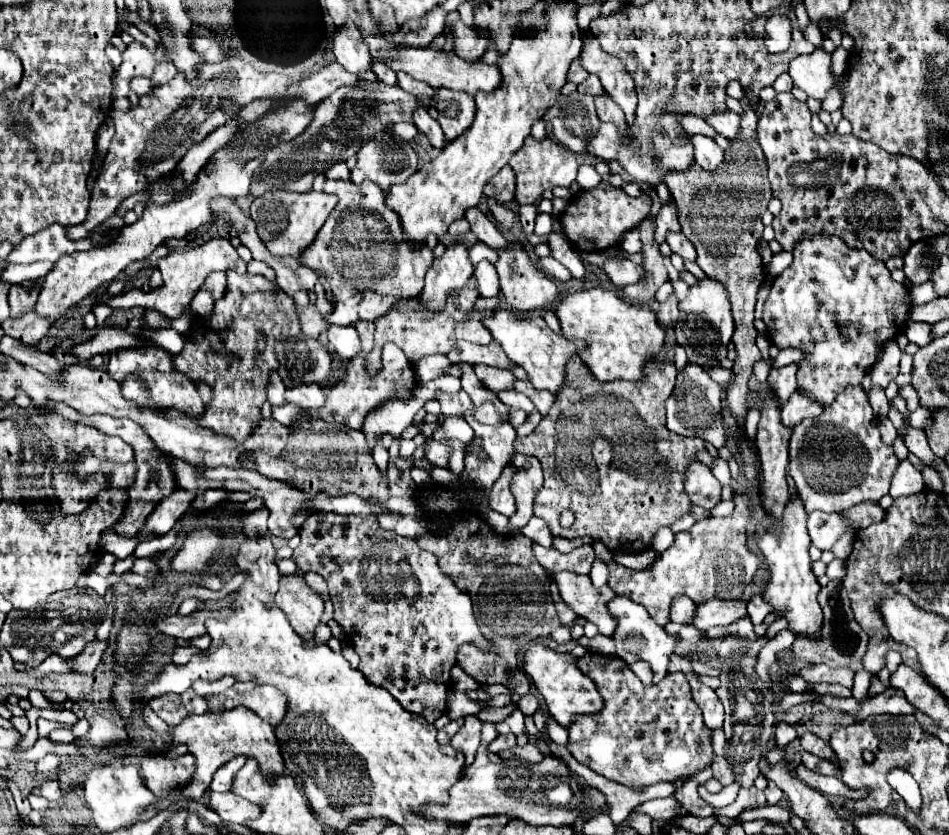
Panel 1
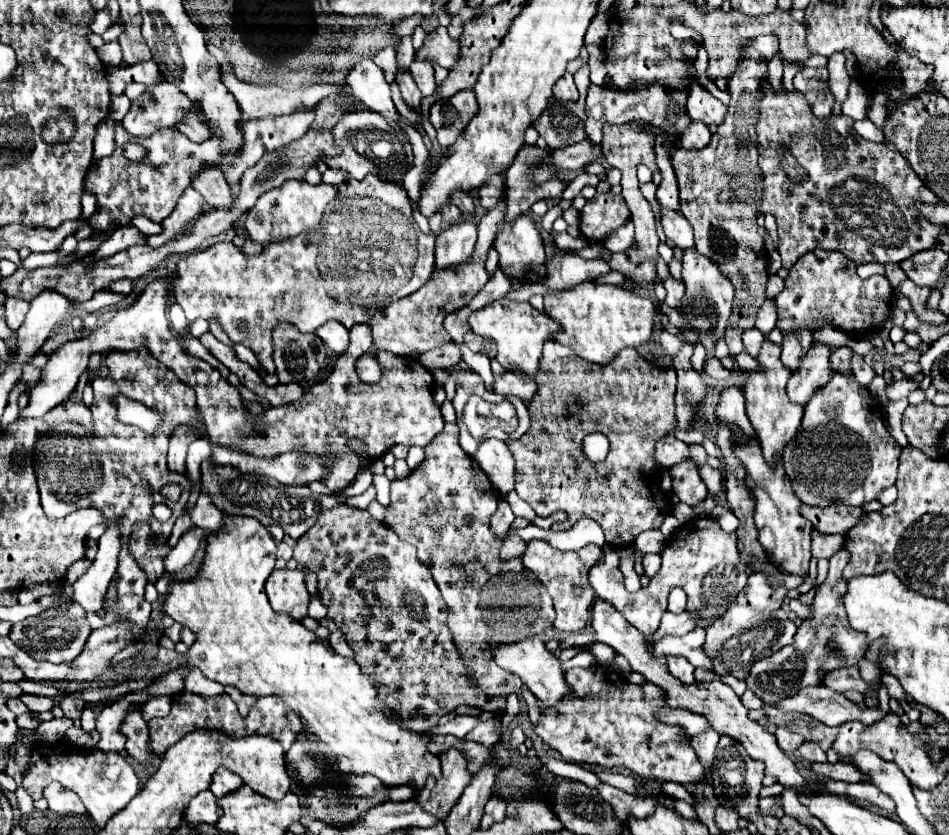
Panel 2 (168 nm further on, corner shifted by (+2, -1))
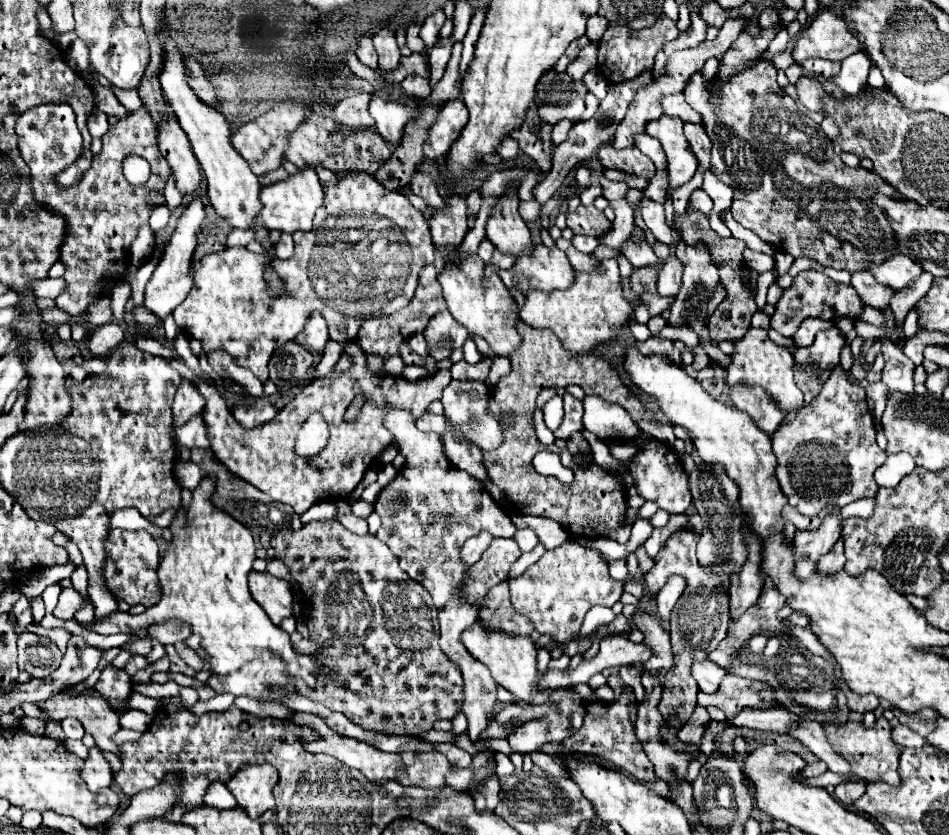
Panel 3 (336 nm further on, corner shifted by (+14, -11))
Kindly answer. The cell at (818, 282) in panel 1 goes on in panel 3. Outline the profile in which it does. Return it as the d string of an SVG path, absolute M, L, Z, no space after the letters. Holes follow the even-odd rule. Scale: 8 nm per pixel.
M804 270L794 278L794 284L782 292L780 300L776 302L776 312L770 318L770 326L784 336L792 336L804 318L816 318L816 316L820 316L822 320L858 318L862 310L864 302L860 300L858 292L852 286L836 284L830 278L826 278L822 272Z

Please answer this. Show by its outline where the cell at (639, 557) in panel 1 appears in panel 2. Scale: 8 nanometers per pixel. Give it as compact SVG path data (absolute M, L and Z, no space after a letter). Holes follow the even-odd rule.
M644 554L642 564L644 564L646 574L654 576L658 572L658 568L660 568L660 554Z

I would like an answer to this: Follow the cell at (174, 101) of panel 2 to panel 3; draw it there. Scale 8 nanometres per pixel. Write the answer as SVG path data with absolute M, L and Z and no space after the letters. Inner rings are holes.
M96 86L96 108L102 110L104 114L108 116L116 116L116 118L124 118L128 116L130 112L118 102L118 98L114 96L114 92L110 88L104 88L104 86Z

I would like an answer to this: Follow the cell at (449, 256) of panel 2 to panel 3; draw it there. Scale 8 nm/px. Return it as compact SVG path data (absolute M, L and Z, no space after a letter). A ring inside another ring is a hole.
M452 196L444 210L434 210L430 218L432 242L438 248L458 248L468 232L466 224L466 202L458 196Z

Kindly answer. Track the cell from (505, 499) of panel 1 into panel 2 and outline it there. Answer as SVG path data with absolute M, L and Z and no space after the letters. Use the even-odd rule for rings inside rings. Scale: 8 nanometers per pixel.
M502 494L502 498L500 498L500 504L498 504L498 510L496 510L496 514L492 516L492 520L490 520L490 528L492 528L492 534L494 536L506 536L508 532L510 532L510 524L514 522L514 514L512 514L512 508L510 508L510 504L508 504L508 500L506 500L506 494Z

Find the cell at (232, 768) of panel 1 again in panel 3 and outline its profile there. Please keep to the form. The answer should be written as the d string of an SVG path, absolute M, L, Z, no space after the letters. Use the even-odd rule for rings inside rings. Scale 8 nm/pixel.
M212 782L206 790L204 796L204 804L212 806L212 808L220 808L220 810L228 810L232 806L236 806L234 796L228 792L228 788L222 782Z

